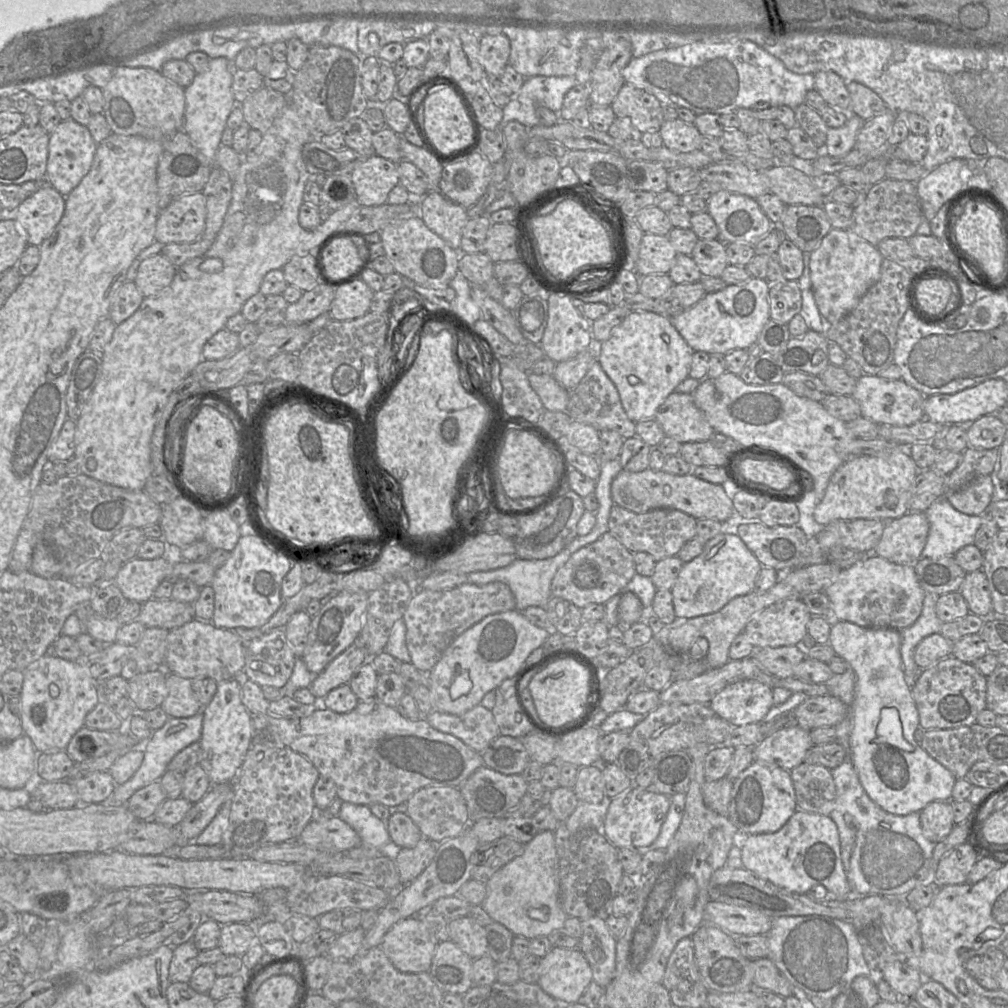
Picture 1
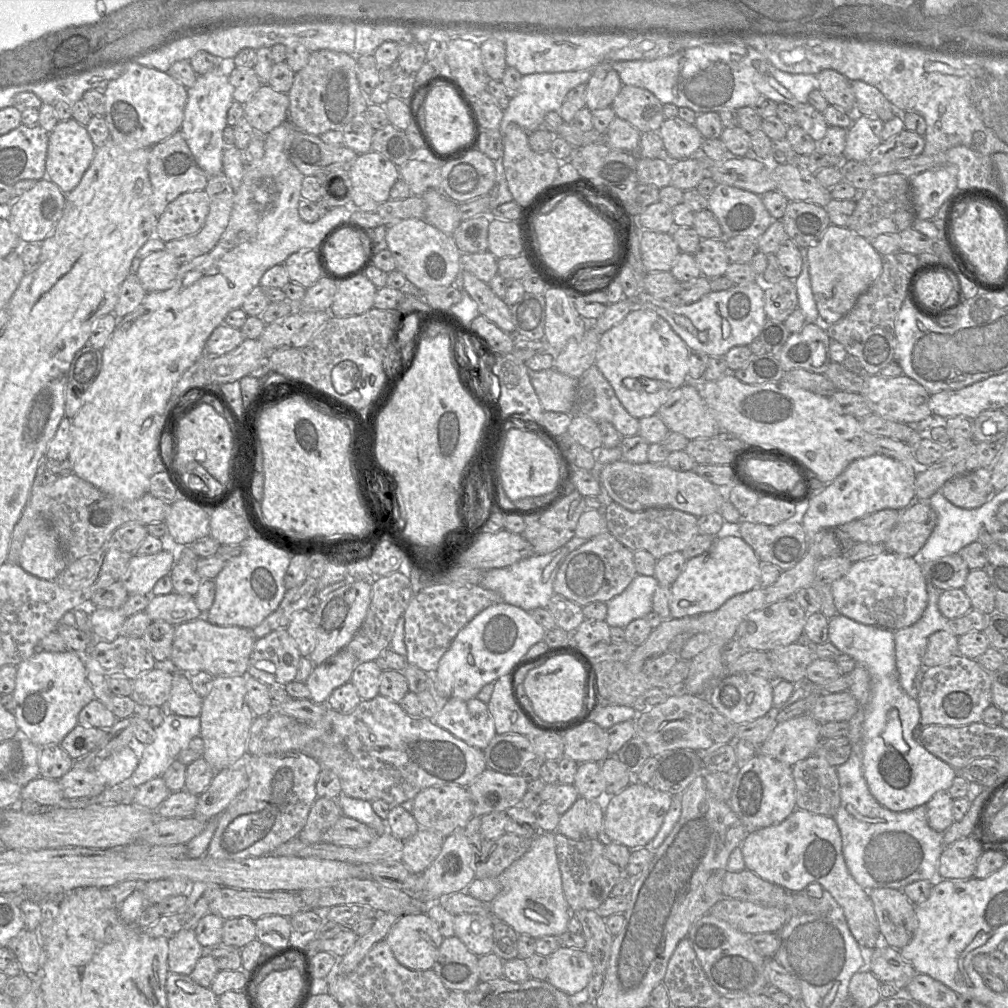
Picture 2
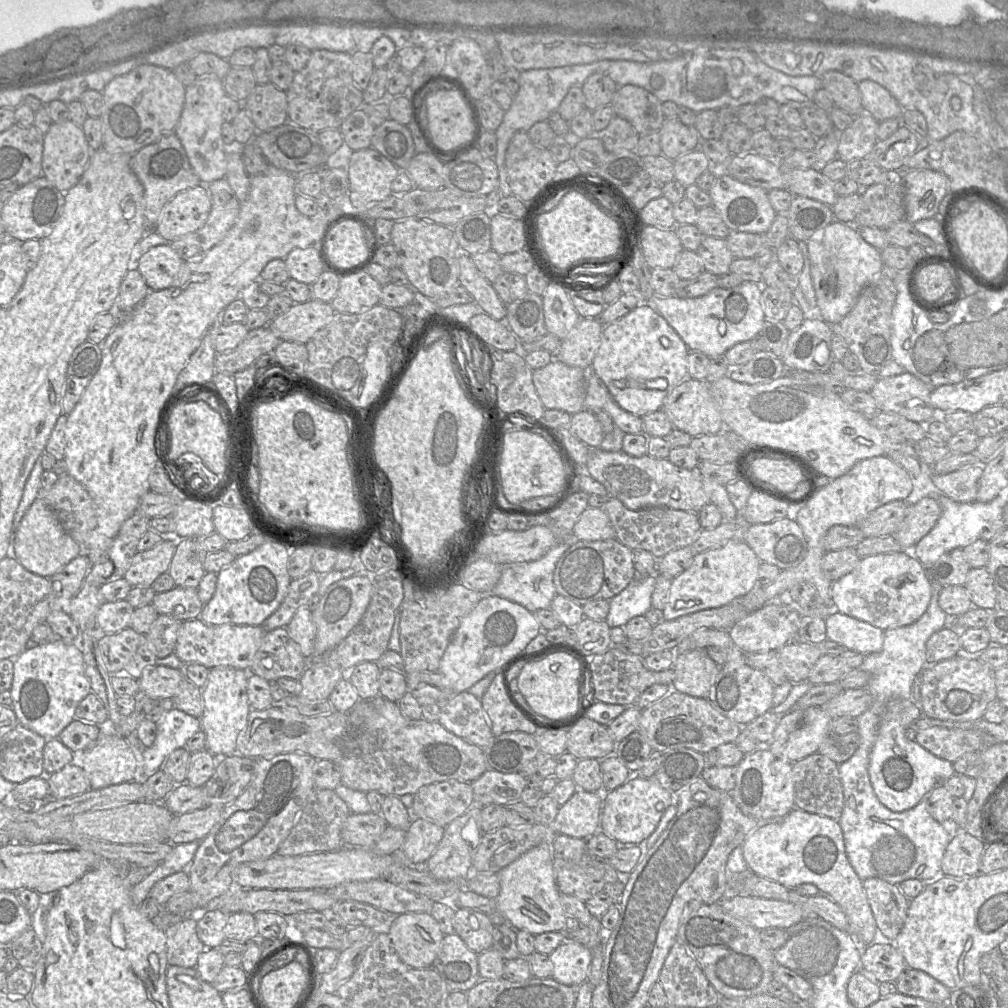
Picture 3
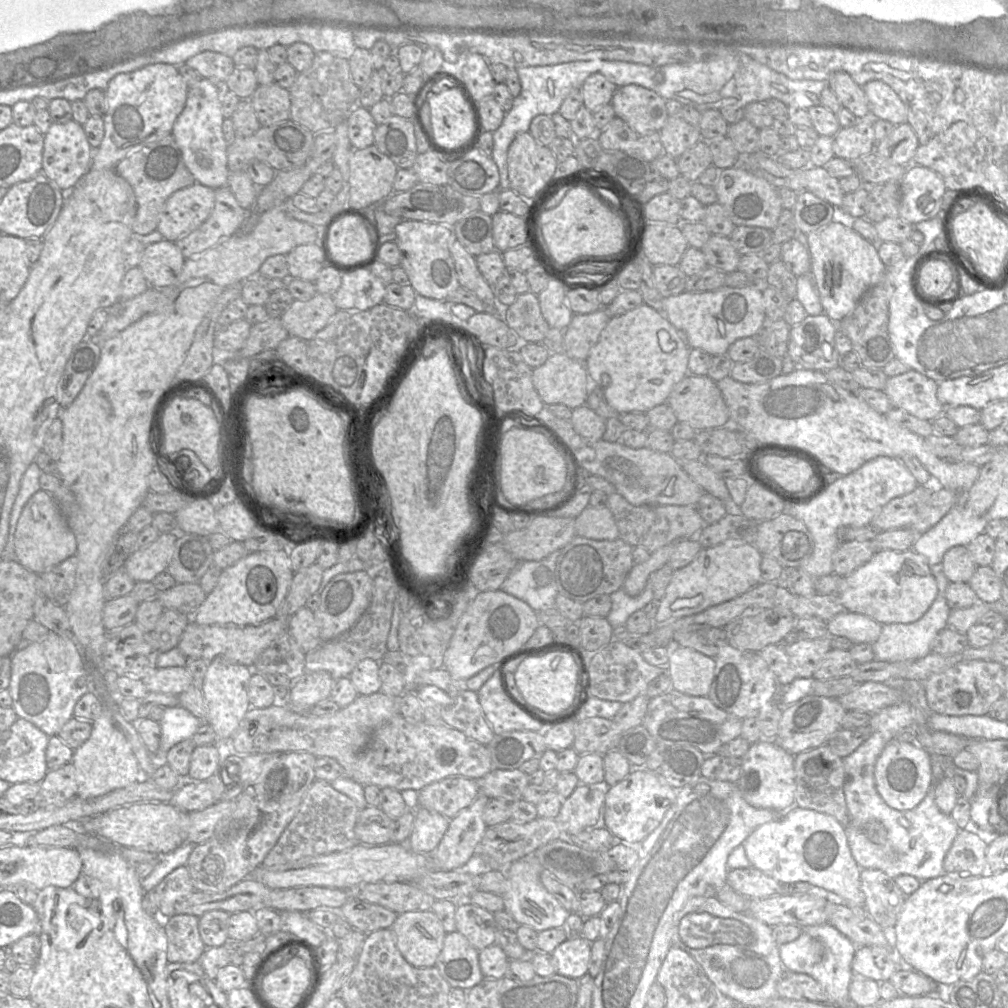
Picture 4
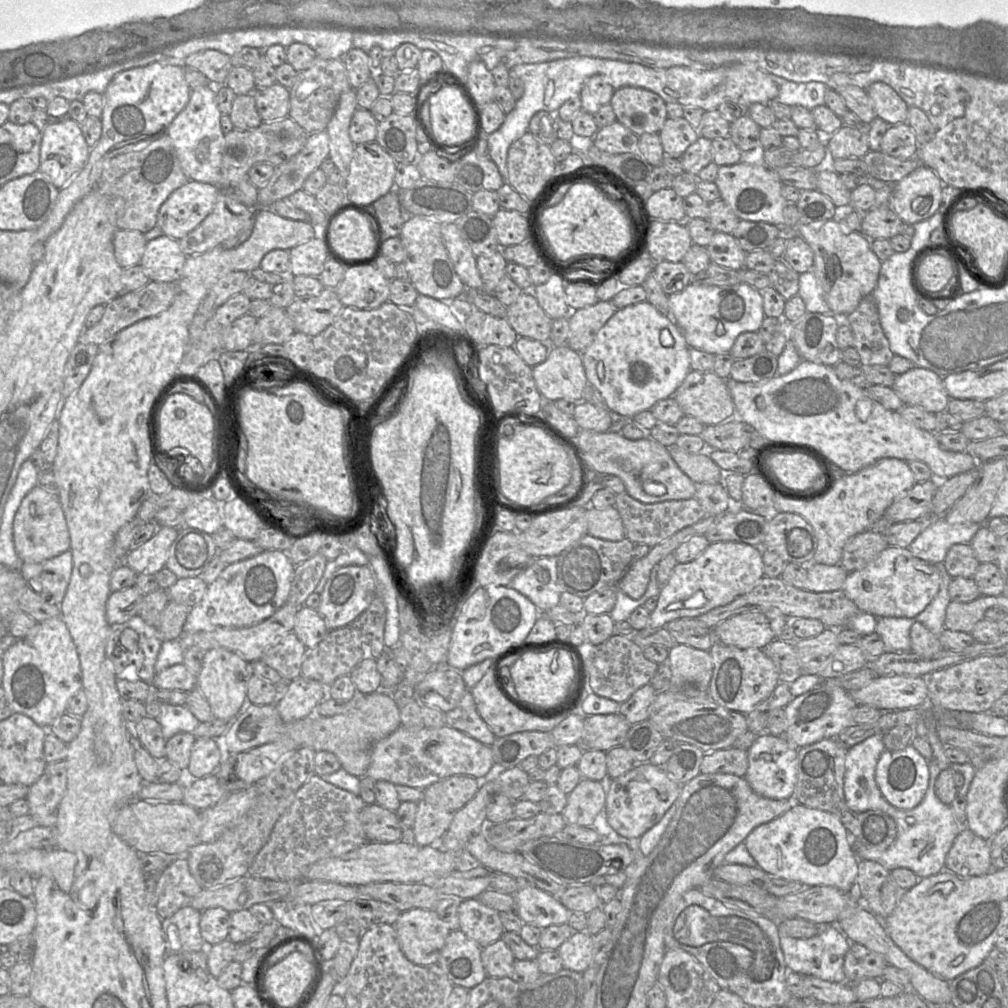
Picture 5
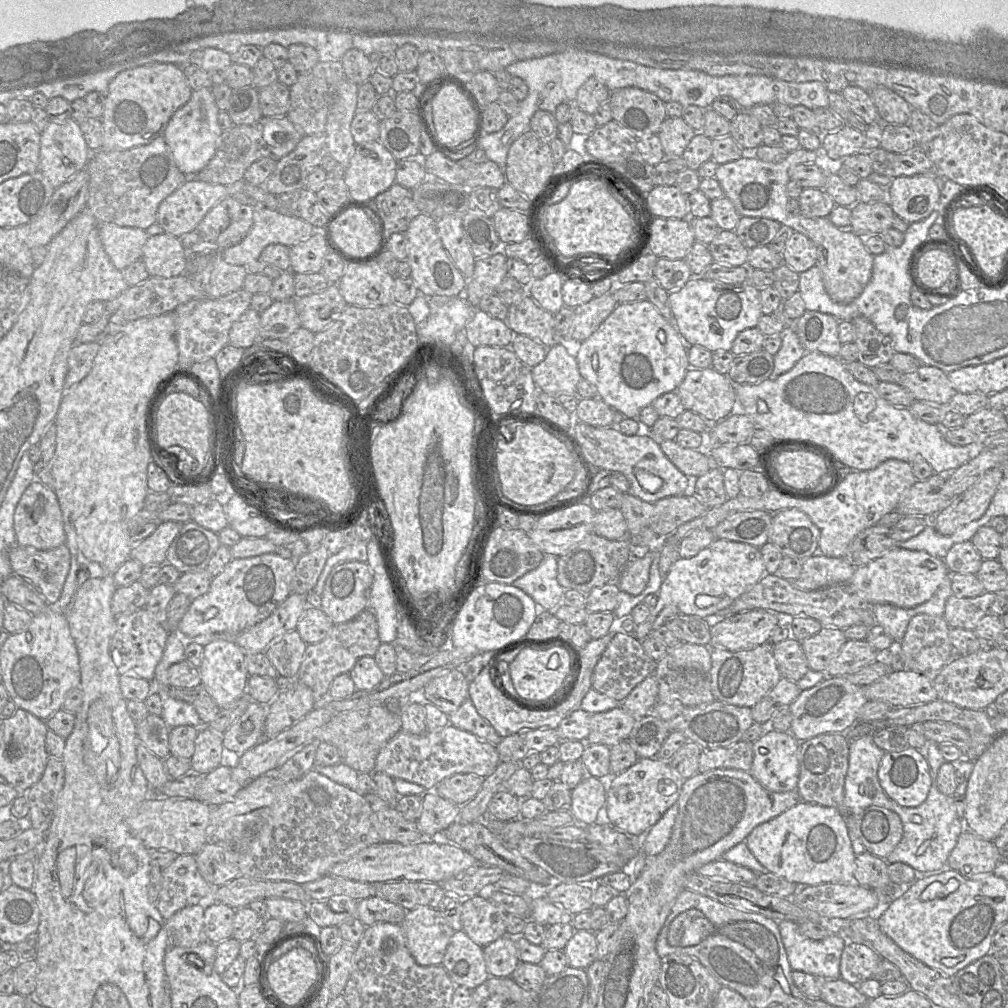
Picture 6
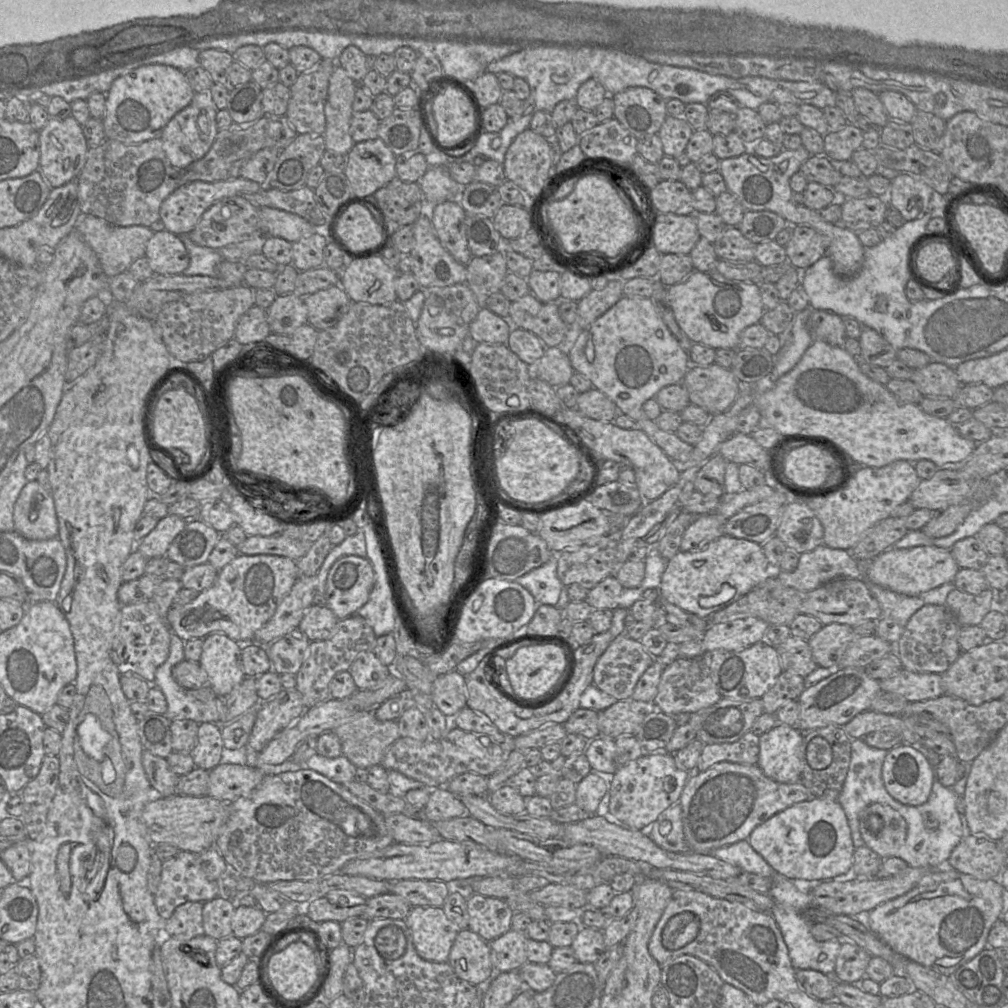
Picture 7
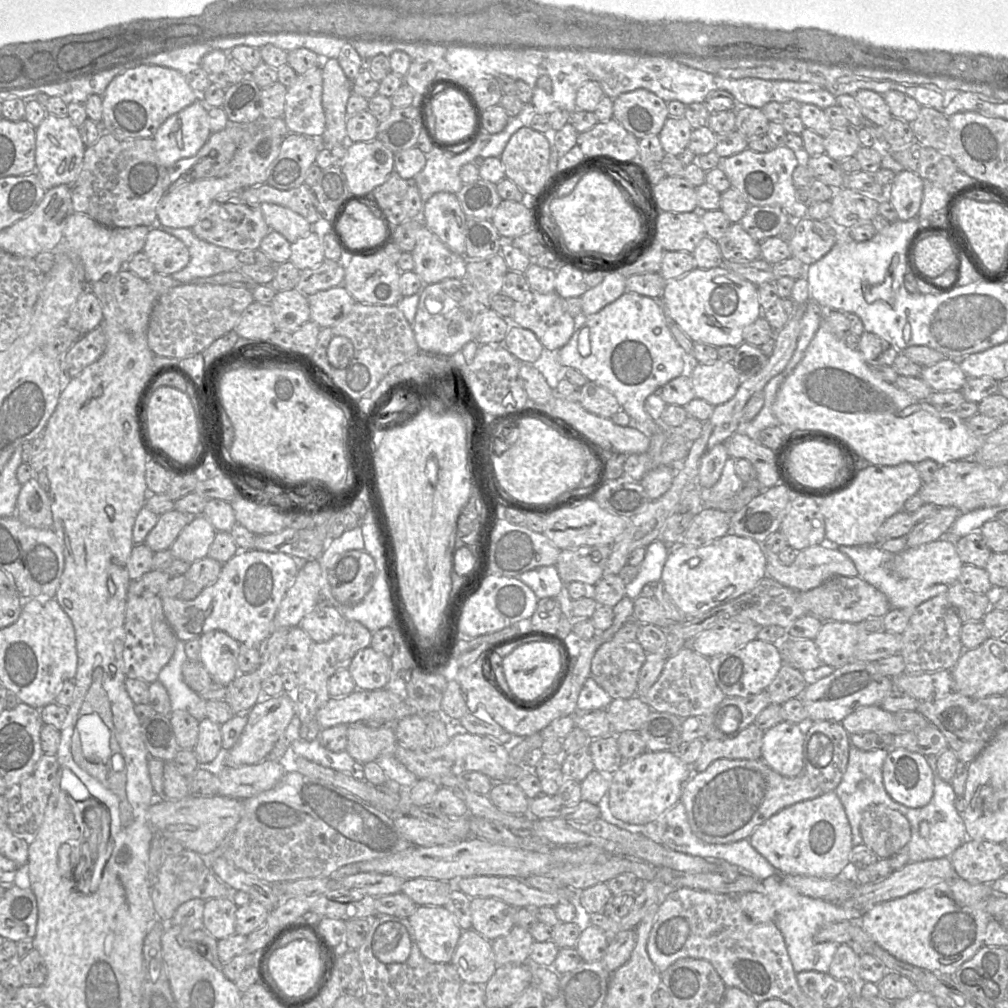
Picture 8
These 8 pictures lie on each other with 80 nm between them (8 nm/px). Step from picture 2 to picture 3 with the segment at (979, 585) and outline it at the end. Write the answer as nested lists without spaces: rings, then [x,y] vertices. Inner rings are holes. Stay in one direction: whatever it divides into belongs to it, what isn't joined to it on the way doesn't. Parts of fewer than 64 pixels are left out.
[[[985,567],[971,568],[964,586],[970,595],[973,607],[987,610],[997,608],[996,591]]]

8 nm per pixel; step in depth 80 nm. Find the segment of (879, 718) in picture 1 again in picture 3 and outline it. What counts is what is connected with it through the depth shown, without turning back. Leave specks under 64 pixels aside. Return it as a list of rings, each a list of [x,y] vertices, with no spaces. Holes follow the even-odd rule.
[[[836,612],[825,618],[827,639],[847,650],[864,655],[879,652],[884,642],[884,631],[871,624]],[[910,700],[891,702],[878,729],[873,745],[868,773],[879,801],[893,812],[902,812],[916,806],[936,785],[944,785],[955,774],[953,764],[936,757],[916,741],[908,740],[905,730],[923,714]]]

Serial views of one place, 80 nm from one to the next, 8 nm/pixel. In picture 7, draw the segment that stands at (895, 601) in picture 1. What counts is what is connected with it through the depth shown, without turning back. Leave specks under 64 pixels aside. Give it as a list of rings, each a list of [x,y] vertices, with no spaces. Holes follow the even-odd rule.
[[[936,546],[892,547],[869,562],[867,579],[893,592],[918,596],[945,583],[953,583],[959,569],[951,550]]]

